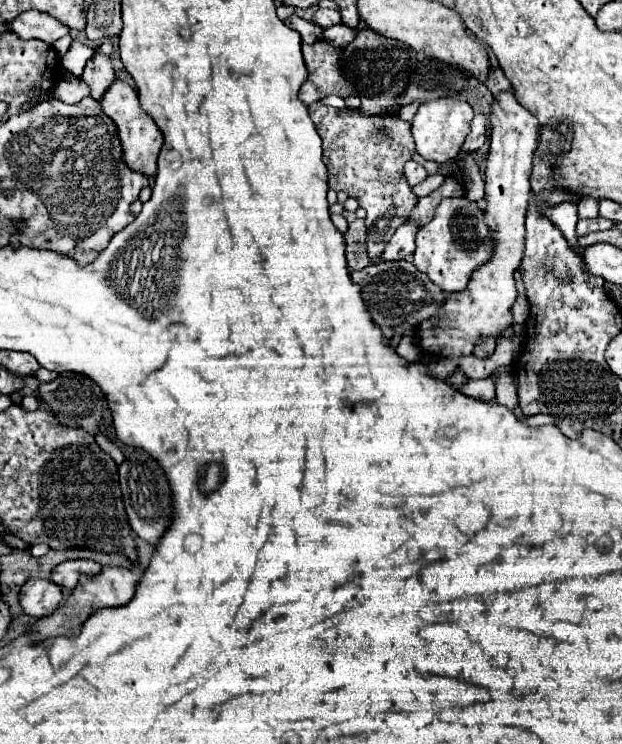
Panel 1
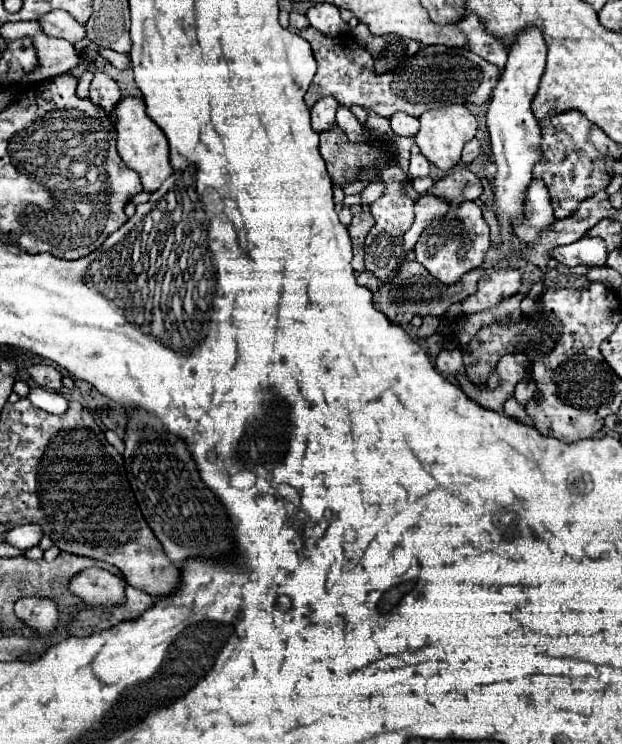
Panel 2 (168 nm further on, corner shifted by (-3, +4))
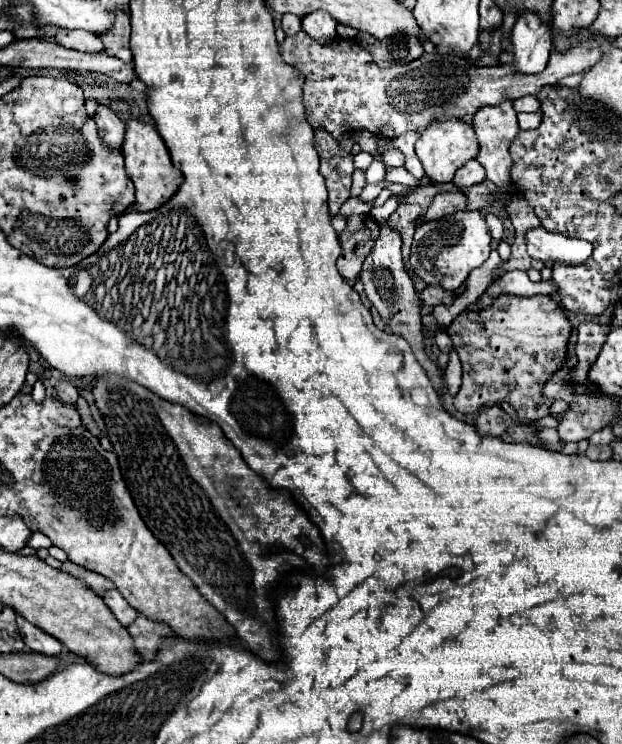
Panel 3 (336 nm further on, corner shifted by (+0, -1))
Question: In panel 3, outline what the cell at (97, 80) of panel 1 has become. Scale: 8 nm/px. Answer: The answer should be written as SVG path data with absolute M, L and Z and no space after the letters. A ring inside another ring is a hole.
M97 104L95 122L97 122L97 130L99 130L99 136L103 138L103 142L109 148L121 148L123 134L125 134L123 120L113 110L109 110L107 106Z

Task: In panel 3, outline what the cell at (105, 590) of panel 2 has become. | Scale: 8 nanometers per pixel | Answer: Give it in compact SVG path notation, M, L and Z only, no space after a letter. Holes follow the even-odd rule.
M107 590L103 594L103 602L109 606L109 610L113 612L113 616L123 624L129 626L135 620L135 614L139 614L135 608L131 608L127 604L127 600L119 594L119 590Z

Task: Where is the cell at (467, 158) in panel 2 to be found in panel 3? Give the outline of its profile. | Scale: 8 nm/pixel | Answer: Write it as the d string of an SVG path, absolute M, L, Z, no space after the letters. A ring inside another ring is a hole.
M469 160L469 162L465 162L465 164L457 170L453 182L459 184L459 188L467 188L467 186L473 186L473 184L483 182L483 178L485 178L483 166L481 166L477 160Z

